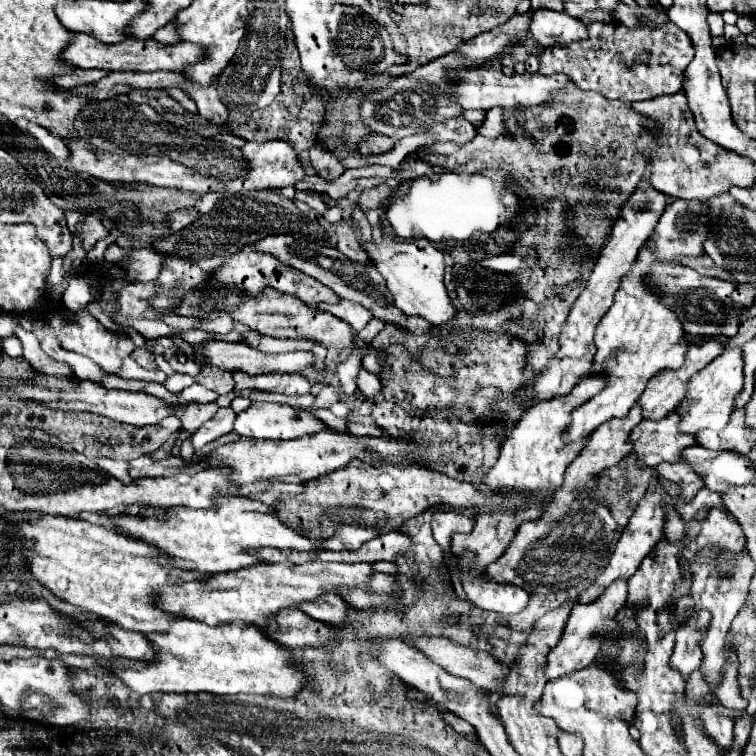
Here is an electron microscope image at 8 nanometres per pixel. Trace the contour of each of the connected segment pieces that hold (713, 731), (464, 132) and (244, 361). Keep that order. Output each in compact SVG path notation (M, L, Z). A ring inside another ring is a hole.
M708 704L700 706L700 718L704 722L706 732L714 738L714 742L718 742L724 750L728 750L734 740L734 734L732 734L734 720L716 714L716 710L712 710L712 706L708 706Z
M458 116L458 118L450 118L442 124L434 124L432 134L438 134L440 142L448 140L458 146L464 146L466 142L470 142L476 136L476 130L470 122L466 122L462 116Z
M204 342L204 364L216 366L226 372L246 372L246 374L270 374L270 372L296 372L312 366L312 352L292 352L292 354L264 354L240 342Z

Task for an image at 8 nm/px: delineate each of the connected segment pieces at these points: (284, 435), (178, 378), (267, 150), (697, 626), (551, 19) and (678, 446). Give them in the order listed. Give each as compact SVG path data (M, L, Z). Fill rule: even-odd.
M260 402L238 414L234 430L254 440L294 440L332 428L310 410Z
M178 373L178 375L175 374L175 375L173 375L171 378L172 378L171 381L170 381L170 380L168 380L168 381L169 381L169 382L172 382L172 381L173 381L172 384L169 385L169 386L166 386L166 387L167 387L167 388L169 389L169 391L172 392L172 393L179 393L179 392L181 392L183 389L185 389L185 388L187 388L187 387L190 387L192 384L194 384L194 383L196 382L196 380L195 380L192 376L190 376L190 375L188 375L188 374Z
M282 140L264 142L264 144L246 142L240 148L240 152L242 152L244 160L248 160L248 170L242 172L238 178L234 178L232 182L226 184L226 188L230 192L252 192L252 190L282 188L282 186L290 186L290 184L296 184L298 180L306 178L306 172L298 164L298 156L296 156L294 146L290 142L282 142Z
M696 610L678 630L676 630L676 646L670 658L672 668L676 668L684 678L702 662L702 634L708 630L712 614L708 610Z
M534 10L530 32L532 38L542 46L552 46L558 42L570 44L574 40L588 38L588 30L578 18L552 10Z
M676 412L658 422L642 420L632 430L630 442L634 444L632 452L640 468L654 468L660 462L676 462L684 448L696 444L694 438L678 434Z

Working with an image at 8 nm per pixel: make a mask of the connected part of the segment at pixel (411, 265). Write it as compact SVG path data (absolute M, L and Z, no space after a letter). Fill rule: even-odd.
M376 232L370 244L364 244L372 262L386 278L388 290L394 296L394 304L408 316L420 316L432 326L450 324L456 316L456 306L452 304L444 286L444 254L434 248L428 240L404 240L404 244L394 244L394 238L386 232Z

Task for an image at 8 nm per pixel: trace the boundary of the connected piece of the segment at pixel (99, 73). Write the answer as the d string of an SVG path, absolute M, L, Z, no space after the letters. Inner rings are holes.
M74 68L70 74L66 74L66 76L56 76L52 82L58 84L60 88L68 90L68 88L74 88L74 86L80 86L80 84L98 82L98 80L104 78L106 74L110 74L110 70L80 70L80 68Z

